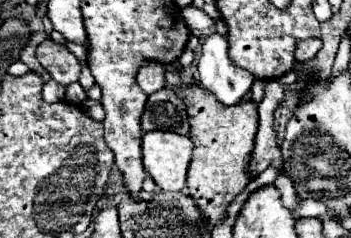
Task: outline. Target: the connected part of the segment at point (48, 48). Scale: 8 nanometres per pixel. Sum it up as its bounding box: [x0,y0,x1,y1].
[36,39,80,85]

